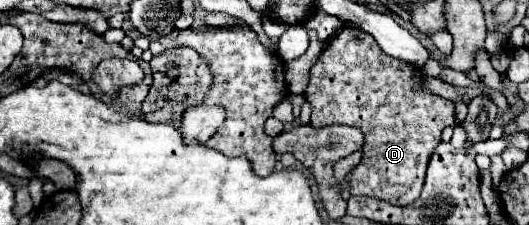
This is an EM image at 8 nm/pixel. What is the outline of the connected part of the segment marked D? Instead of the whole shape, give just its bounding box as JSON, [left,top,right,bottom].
[304,24,456,206]

